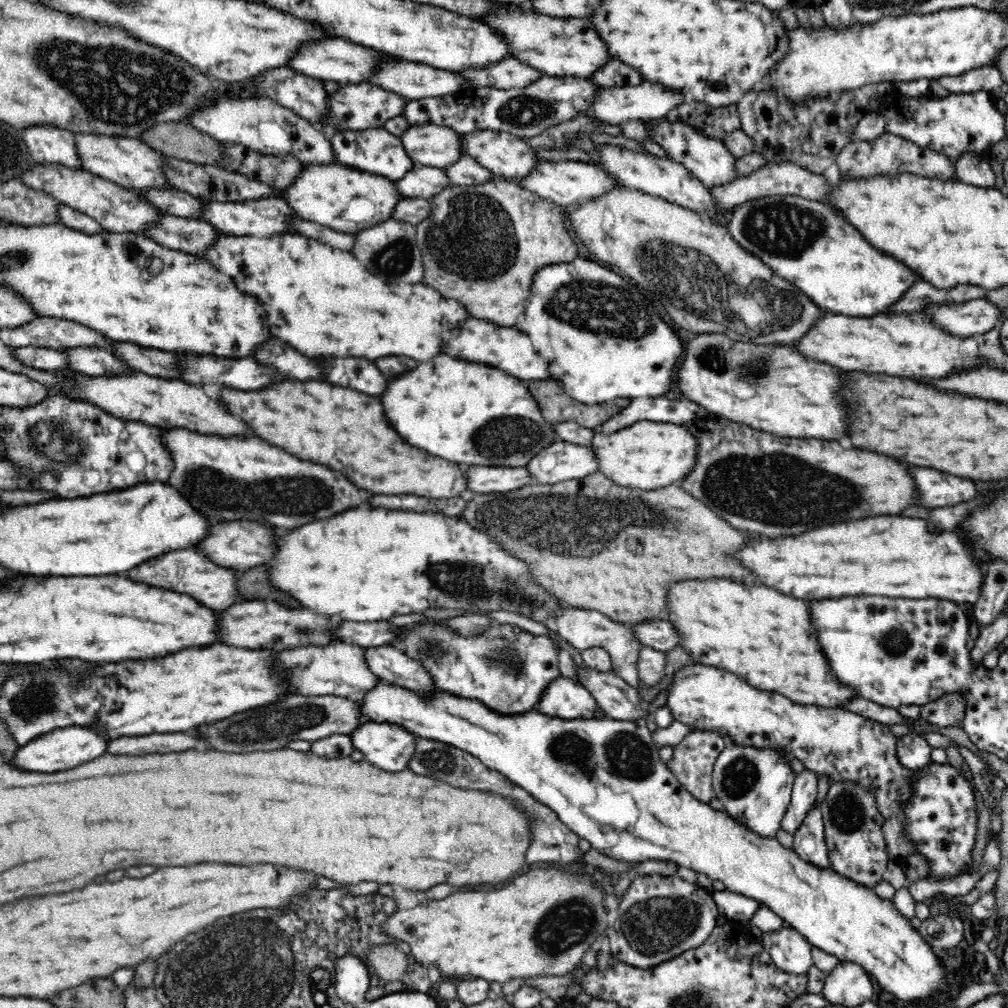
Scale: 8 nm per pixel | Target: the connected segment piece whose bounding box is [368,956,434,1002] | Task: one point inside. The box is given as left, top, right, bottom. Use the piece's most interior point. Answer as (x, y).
(416, 979)

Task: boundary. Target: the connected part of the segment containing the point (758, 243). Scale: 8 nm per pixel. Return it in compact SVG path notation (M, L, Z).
M800 196L748 200L732 210L726 226L732 238L764 260L776 276L796 284L814 304L838 316L872 318L886 314L922 280L904 262L876 250L858 228L852 228L852 222L824 202Z

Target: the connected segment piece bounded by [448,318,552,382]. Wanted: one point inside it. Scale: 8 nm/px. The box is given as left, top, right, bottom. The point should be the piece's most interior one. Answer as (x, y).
(508, 349)

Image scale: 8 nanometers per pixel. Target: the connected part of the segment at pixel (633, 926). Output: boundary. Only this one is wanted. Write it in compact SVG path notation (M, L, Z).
M638 876L618 900L620 918L606 928L610 954L618 964L634 968L656 968L692 948L702 946L712 930L722 922L712 892L680 876Z

